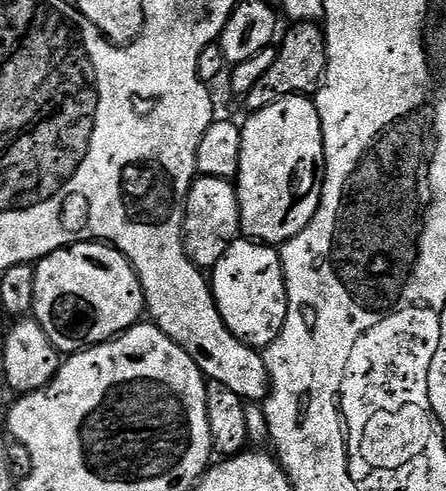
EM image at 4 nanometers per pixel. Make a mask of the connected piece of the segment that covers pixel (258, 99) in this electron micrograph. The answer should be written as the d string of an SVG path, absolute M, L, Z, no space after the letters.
M318 23L295 24L287 32L283 41L277 44L275 61L261 77L261 82L249 90L245 98L248 113L260 112L281 96L310 97L323 83L323 71L327 69L327 37Z

